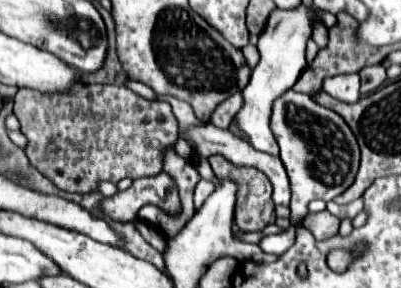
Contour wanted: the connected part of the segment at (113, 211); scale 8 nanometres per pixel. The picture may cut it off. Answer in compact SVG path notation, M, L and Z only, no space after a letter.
M165 171L155 177L135 179L127 191L119 191L115 197L103 199L103 209L113 219L119 221L133 221L139 207L143 205L157 205L169 215L181 213L181 201L175 187L175 181Z

